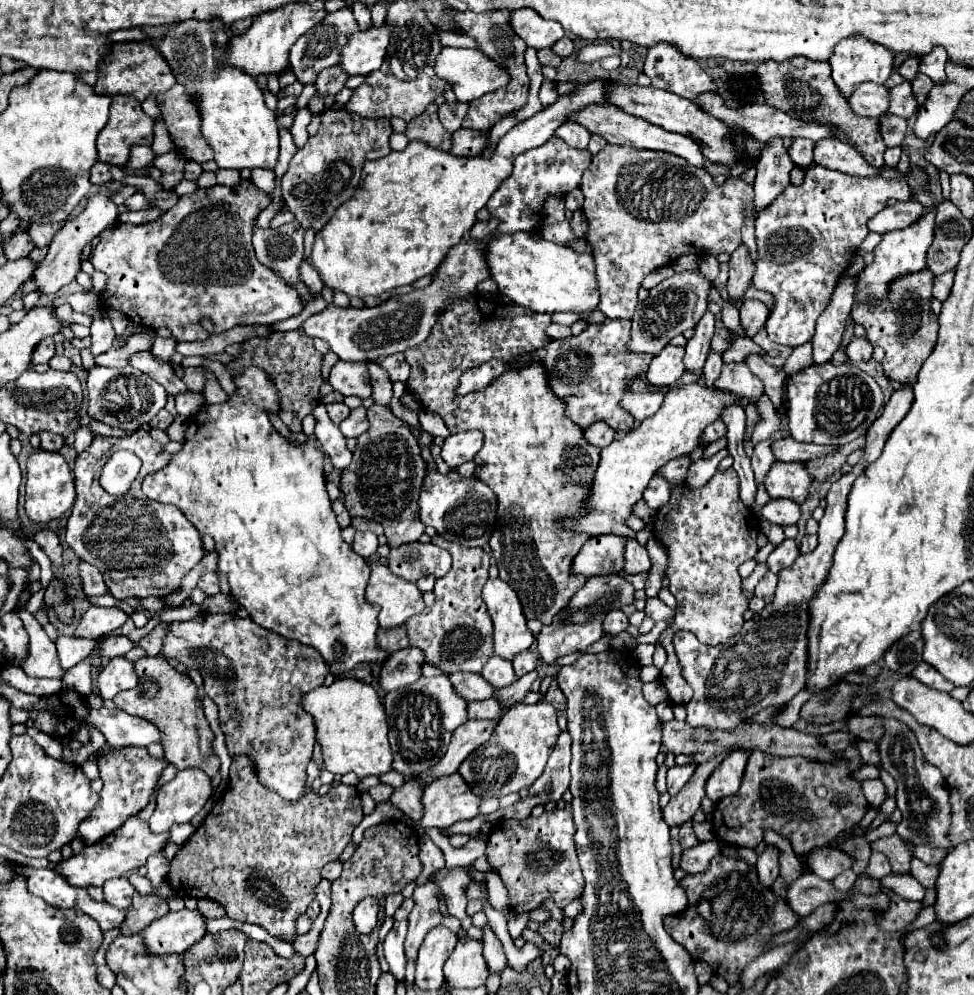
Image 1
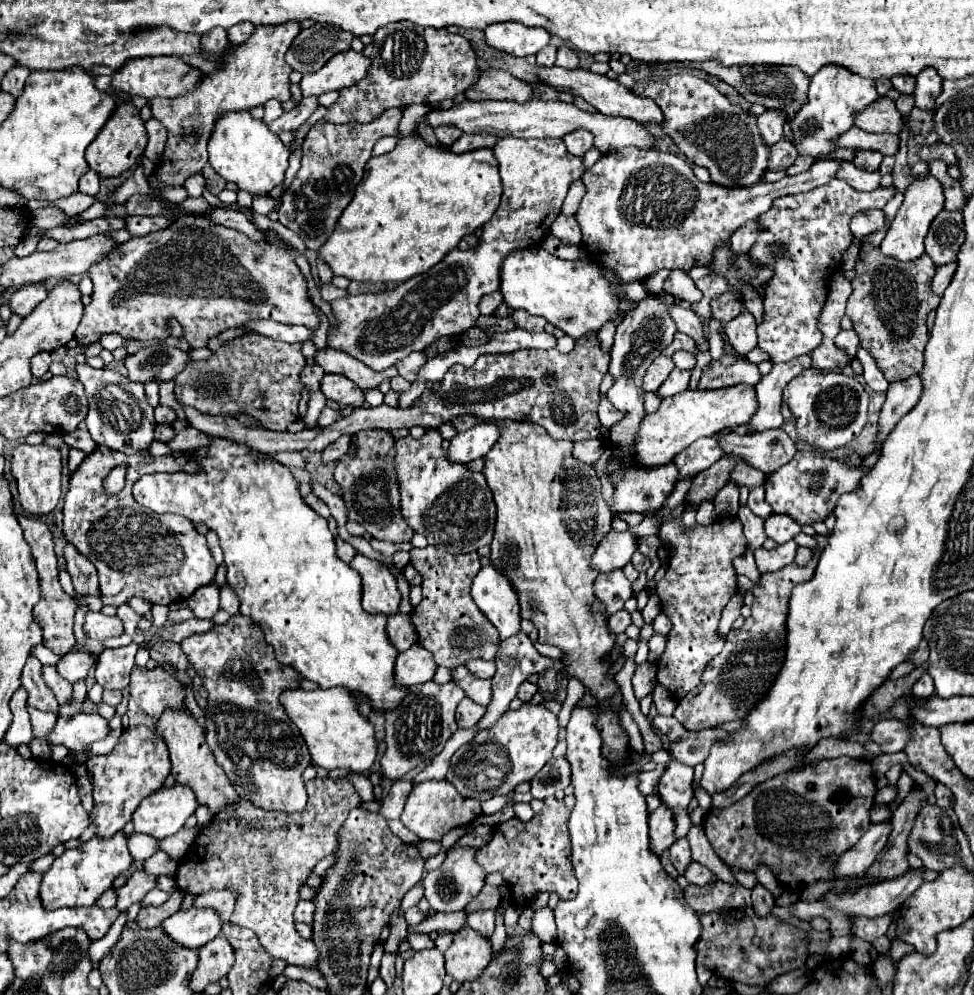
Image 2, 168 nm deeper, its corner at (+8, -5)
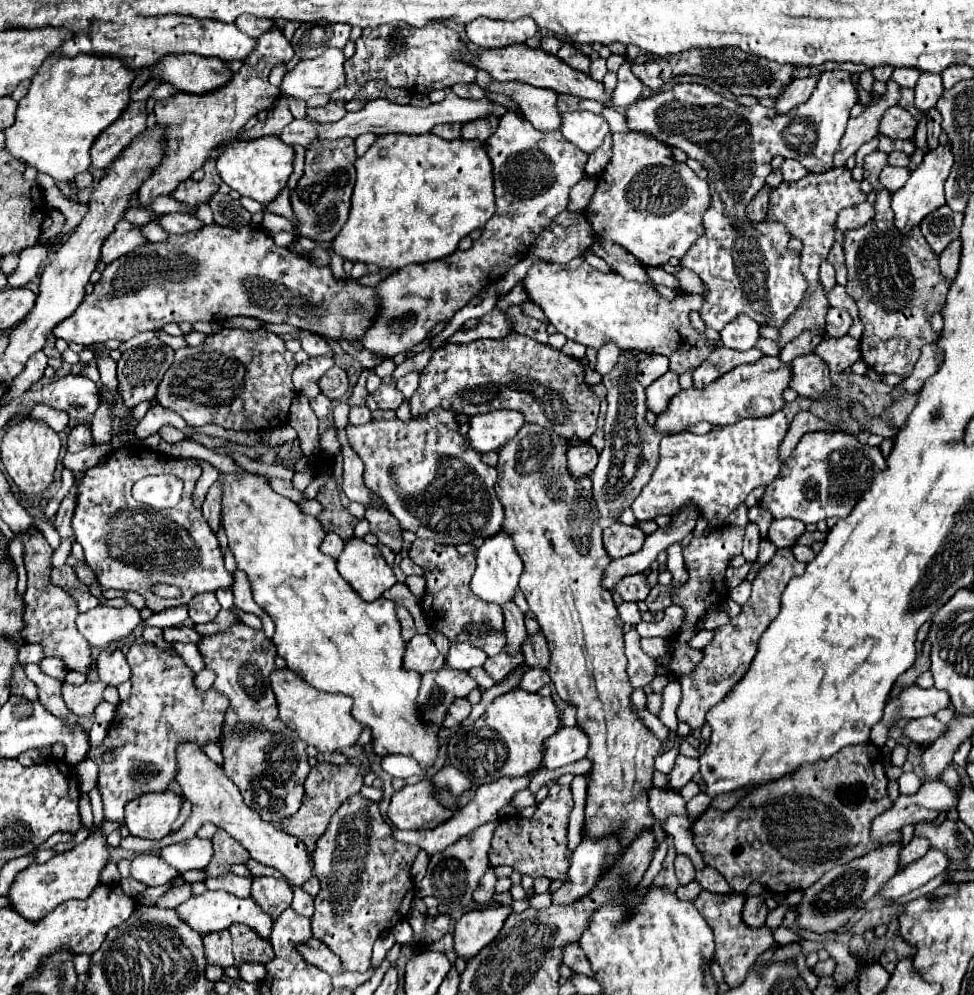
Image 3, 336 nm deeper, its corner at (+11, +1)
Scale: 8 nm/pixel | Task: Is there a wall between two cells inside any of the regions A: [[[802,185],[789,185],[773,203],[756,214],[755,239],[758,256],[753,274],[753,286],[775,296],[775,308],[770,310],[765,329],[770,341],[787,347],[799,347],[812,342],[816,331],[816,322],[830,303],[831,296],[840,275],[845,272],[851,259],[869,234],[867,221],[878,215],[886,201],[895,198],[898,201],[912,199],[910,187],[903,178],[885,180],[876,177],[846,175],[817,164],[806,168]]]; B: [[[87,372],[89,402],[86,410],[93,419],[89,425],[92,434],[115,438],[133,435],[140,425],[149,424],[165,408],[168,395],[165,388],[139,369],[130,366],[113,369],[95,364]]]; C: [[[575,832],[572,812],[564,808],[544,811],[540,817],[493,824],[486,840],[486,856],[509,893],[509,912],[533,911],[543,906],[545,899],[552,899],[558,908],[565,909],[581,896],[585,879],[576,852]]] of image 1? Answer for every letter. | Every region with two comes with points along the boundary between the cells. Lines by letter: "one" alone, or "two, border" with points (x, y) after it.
A: one
B: two, border (93, 420), (95, 419), (132, 432)
C: one

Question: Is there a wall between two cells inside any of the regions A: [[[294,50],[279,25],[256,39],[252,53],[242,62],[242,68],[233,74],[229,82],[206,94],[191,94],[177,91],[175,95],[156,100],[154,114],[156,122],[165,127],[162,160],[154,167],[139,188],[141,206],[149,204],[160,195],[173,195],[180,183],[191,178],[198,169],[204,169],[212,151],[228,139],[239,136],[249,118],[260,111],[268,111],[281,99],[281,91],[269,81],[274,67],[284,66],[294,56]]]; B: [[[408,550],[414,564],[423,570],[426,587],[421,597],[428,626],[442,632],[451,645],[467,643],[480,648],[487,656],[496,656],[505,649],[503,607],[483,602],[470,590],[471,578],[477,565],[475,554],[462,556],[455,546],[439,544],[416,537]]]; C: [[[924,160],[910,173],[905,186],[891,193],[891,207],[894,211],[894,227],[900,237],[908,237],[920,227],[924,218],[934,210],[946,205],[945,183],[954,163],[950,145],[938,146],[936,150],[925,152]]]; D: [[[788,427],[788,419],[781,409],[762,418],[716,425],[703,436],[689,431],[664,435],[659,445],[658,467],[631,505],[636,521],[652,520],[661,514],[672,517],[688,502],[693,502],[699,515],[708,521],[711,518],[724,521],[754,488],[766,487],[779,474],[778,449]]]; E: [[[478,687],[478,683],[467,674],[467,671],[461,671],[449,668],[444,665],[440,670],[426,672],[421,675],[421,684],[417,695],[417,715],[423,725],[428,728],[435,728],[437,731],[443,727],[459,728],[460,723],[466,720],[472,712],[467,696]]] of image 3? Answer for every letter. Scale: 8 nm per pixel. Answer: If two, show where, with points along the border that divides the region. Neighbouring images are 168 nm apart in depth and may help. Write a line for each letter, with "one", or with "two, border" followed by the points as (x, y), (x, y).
A: one
B: one
C: one
D: one
E: two, border (466, 697), (458, 697), (447, 708), (443, 718), (443, 726)

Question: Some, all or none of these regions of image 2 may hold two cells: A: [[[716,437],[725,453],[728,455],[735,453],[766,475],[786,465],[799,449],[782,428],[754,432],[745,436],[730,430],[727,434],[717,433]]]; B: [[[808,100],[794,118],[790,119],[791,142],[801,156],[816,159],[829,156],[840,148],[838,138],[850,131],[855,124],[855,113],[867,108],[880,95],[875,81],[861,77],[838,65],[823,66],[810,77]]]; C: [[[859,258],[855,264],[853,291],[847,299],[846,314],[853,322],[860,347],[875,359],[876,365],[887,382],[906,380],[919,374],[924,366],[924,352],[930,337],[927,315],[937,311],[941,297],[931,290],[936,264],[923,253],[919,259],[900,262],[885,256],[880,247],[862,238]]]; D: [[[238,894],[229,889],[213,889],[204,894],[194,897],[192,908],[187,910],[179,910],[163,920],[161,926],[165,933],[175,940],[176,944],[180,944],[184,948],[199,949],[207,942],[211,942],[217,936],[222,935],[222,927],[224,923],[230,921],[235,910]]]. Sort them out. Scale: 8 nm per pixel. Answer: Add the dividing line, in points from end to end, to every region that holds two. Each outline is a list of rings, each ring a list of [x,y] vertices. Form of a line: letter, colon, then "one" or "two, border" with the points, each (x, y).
A: one
B: one
C: one
D: two, border (193, 905), (211, 907), (223, 923)

